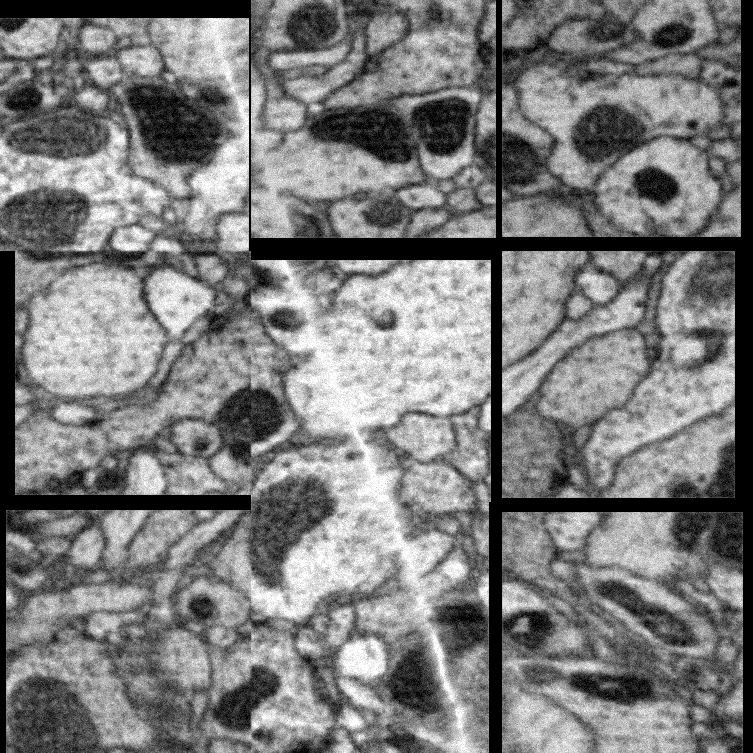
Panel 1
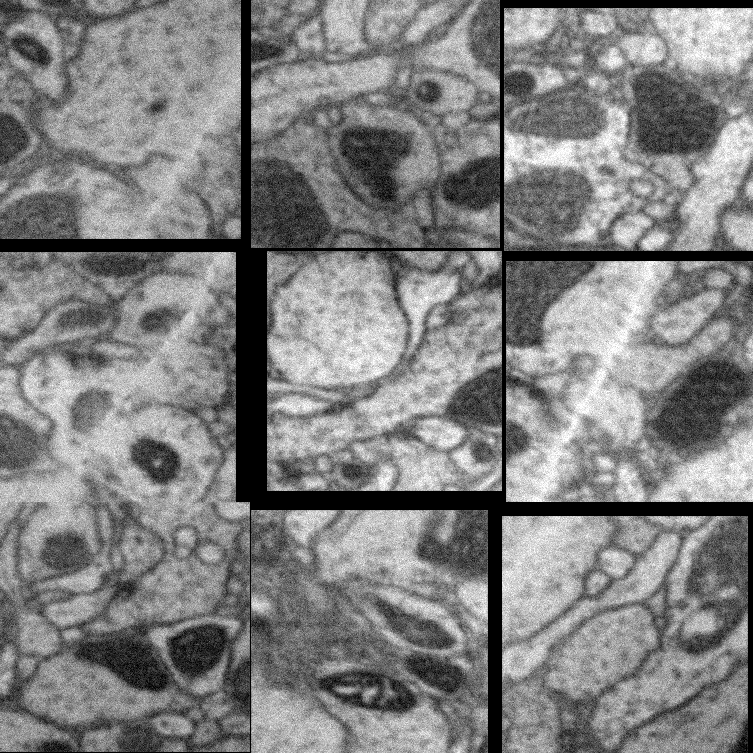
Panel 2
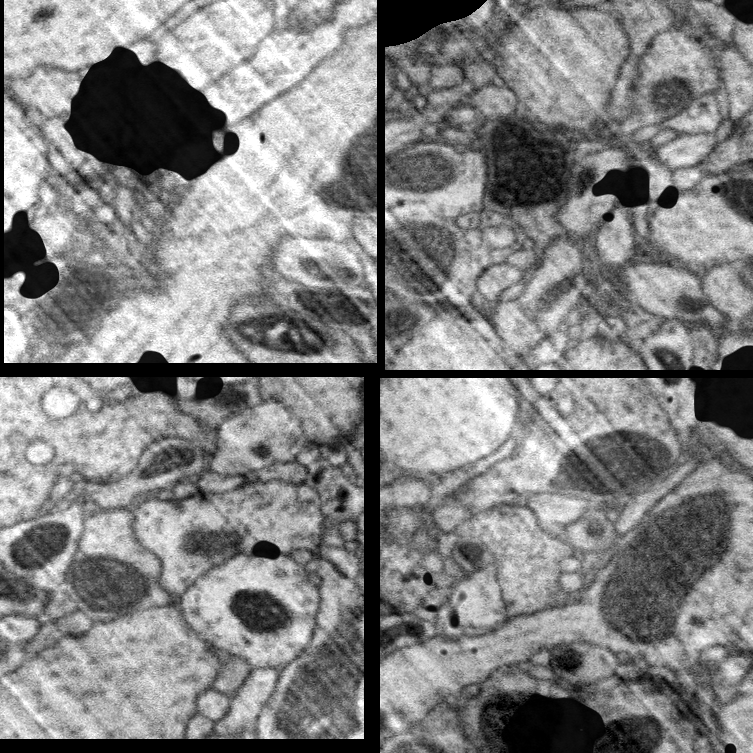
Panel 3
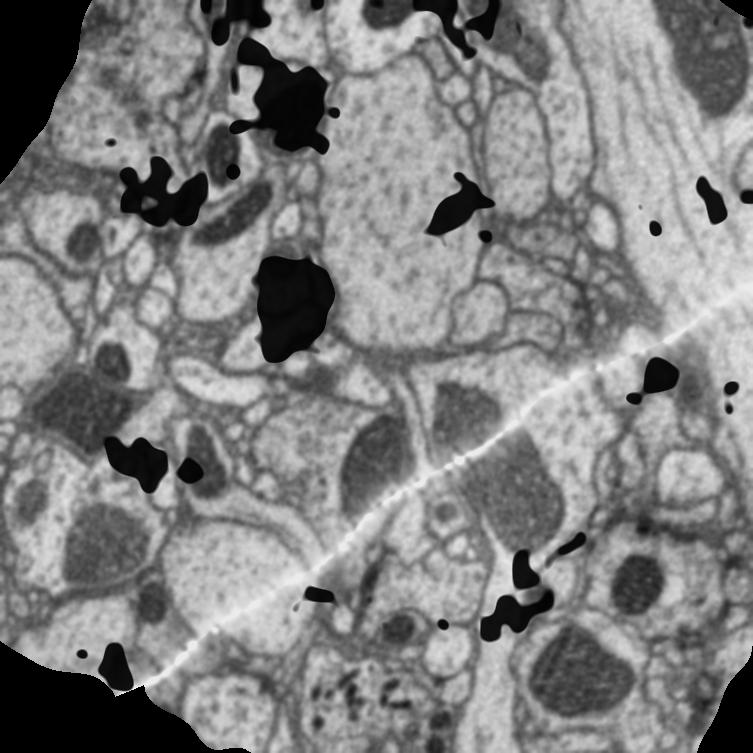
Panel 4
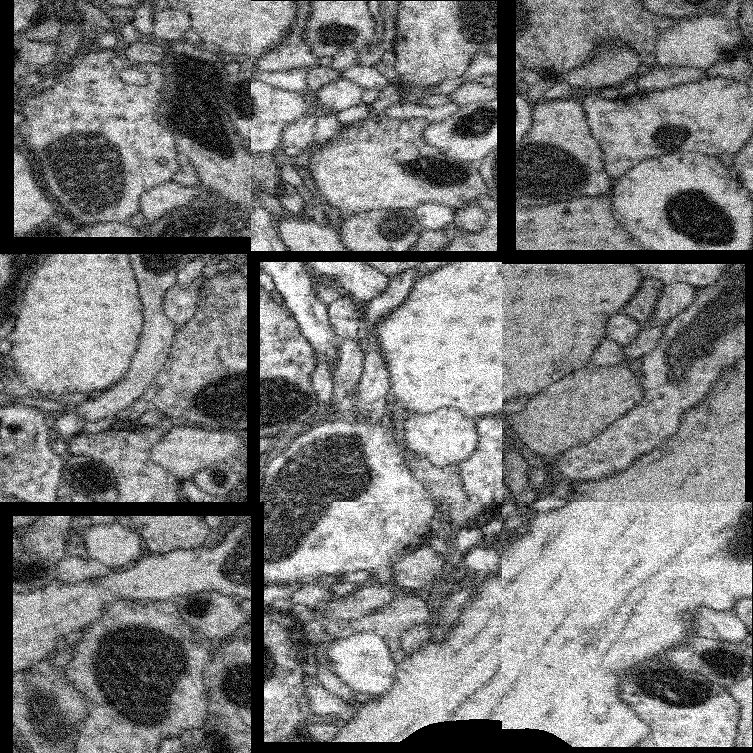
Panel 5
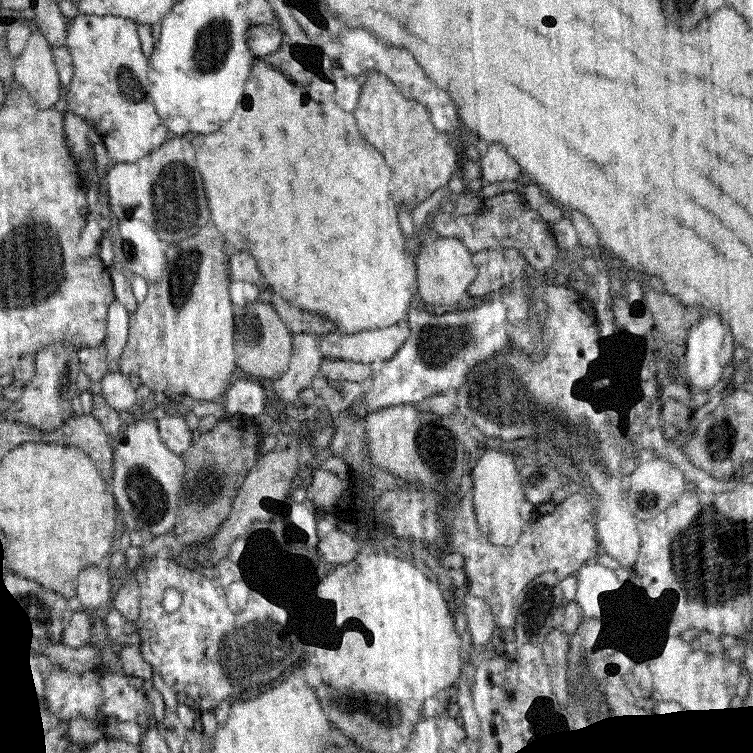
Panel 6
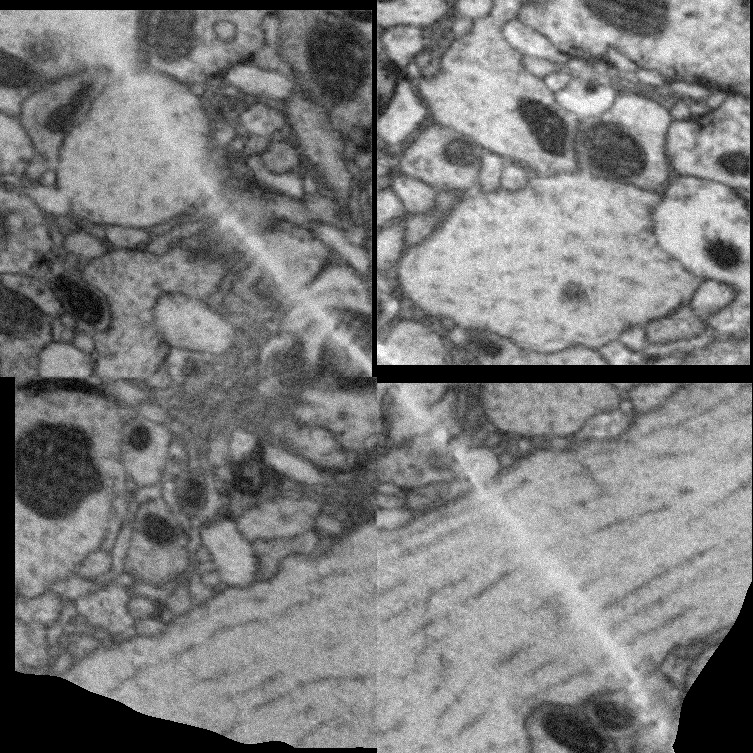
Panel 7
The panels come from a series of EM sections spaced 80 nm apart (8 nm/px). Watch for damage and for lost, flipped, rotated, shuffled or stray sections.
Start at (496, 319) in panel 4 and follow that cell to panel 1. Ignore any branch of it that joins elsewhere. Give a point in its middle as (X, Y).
(427, 437)

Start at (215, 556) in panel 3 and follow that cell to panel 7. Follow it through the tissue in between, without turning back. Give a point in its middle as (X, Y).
(736, 145)

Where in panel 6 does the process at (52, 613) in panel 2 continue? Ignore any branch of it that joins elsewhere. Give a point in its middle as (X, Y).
(117, 389)

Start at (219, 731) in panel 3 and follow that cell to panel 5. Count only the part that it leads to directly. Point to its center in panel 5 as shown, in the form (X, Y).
(676, 299)

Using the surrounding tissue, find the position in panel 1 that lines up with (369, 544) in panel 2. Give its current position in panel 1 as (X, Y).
(627, 541)

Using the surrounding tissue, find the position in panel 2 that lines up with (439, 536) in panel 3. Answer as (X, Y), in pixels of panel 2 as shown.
(327, 453)

